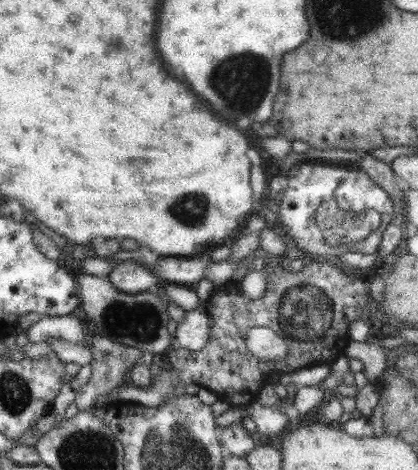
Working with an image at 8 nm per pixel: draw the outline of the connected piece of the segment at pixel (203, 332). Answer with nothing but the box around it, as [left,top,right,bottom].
[171,306,210,351]

